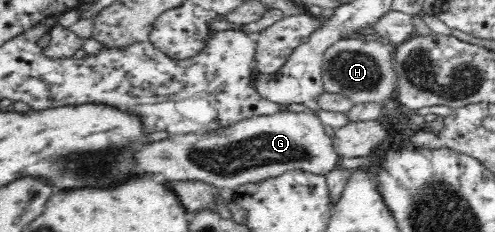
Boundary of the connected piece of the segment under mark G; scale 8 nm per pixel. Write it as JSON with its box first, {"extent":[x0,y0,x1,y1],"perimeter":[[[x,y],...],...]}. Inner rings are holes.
{"extent":[134,111,340,189],"perimeter":[[[278,111],[274,114],[250,116],[238,120],[230,126],[218,128],[216,131],[203,134],[191,133],[172,135],[166,140],[148,143],[134,152],[136,167],[140,172],[154,172],[164,175],[166,181],[202,181],[214,187],[235,189],[248,183],[262,182],[269,178],[280,176],[290,171],[310,172],[325,176],[336,166],[340,165],[338,153],[334,149],[334,140],[326,133],[324,124],[315,113]]]}

